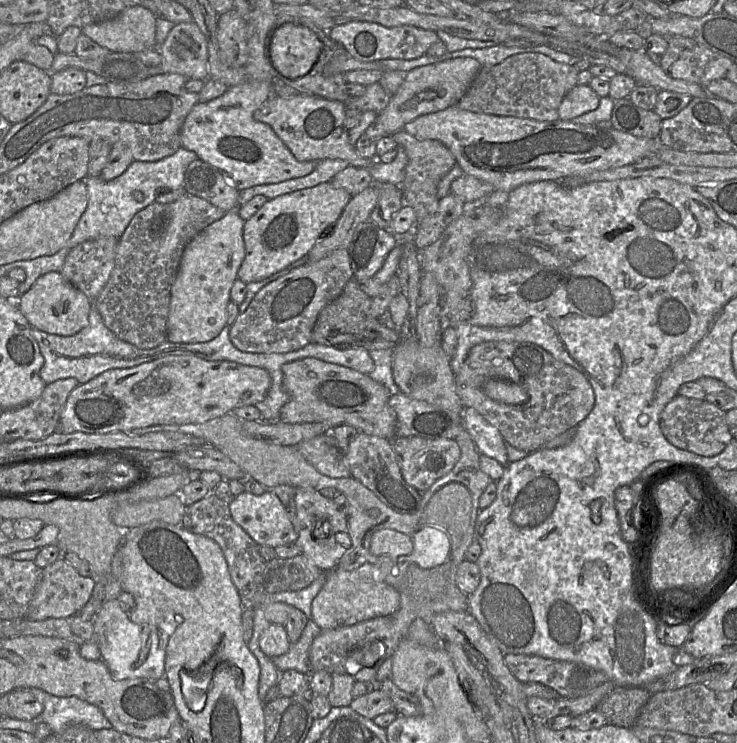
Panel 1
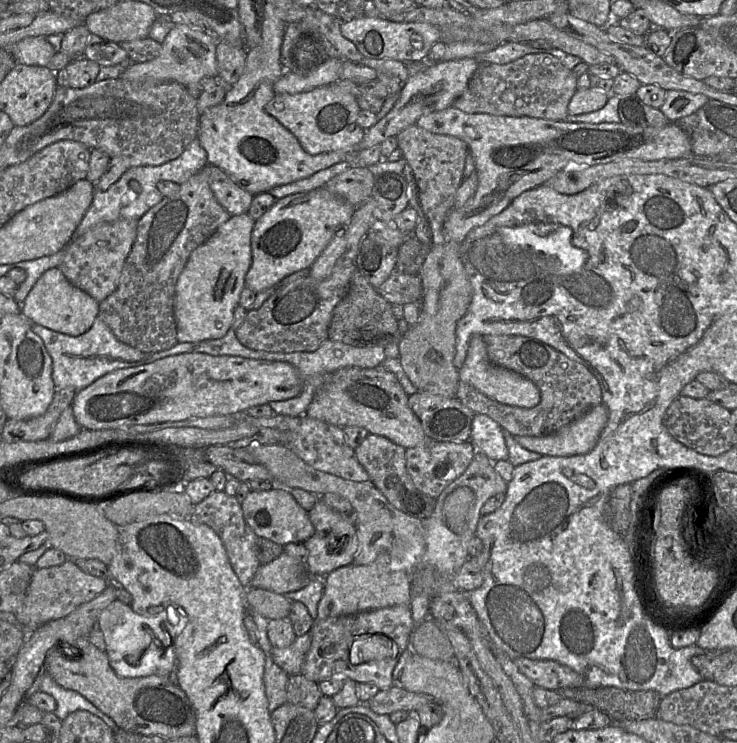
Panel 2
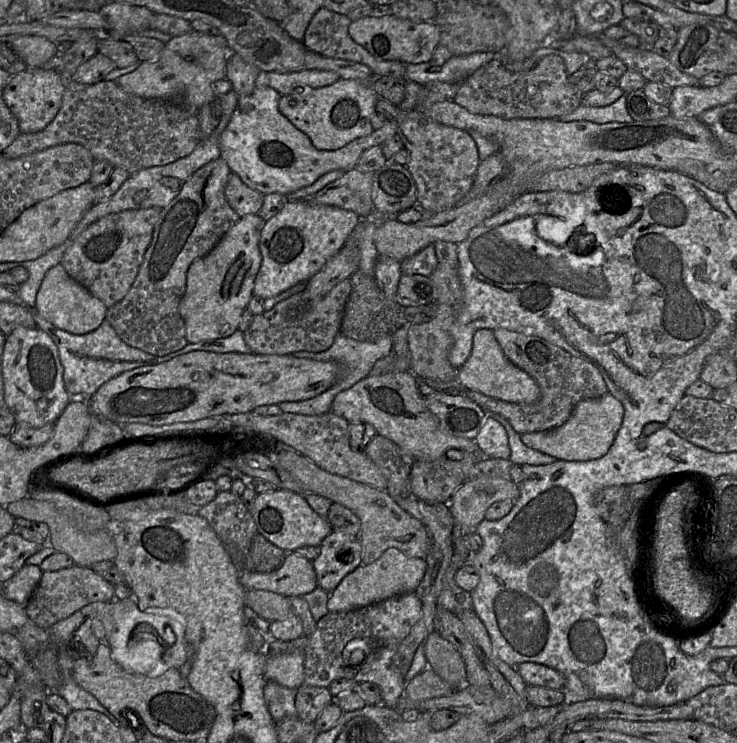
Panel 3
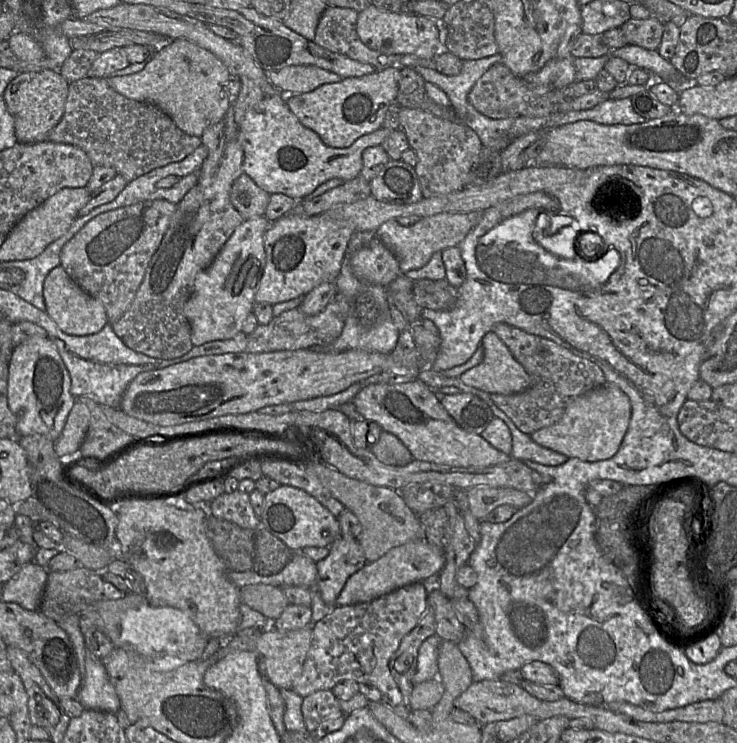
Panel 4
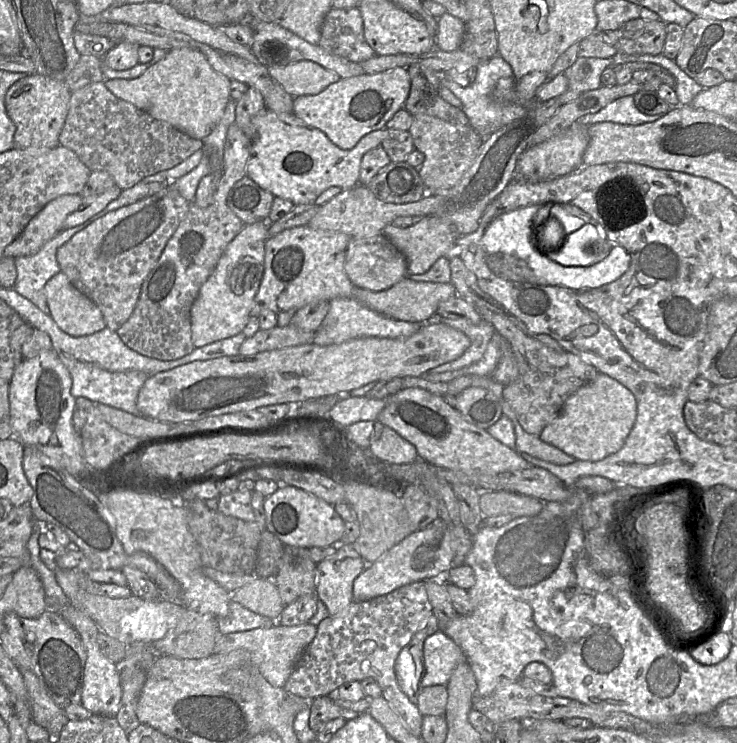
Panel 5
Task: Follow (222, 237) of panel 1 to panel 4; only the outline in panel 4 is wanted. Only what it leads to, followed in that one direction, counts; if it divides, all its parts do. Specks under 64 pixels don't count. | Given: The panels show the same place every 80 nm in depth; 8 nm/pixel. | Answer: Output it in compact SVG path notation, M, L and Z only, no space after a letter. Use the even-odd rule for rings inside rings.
M263 216L244 220L211 265L196 276L193 291L183 306L183 313L191 325L191 341L194 346L215 340L228 340L242 331L247 316L253 311L265 268L264 239L271 223Z

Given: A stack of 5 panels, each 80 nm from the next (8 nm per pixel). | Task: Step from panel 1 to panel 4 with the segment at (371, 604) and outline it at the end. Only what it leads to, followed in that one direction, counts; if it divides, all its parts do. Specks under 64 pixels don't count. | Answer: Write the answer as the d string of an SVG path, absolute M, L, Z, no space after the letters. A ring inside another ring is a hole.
M425 539L413 540L394 547L383 557L373 563L367 563L366 566L348 578L336 600L336 606L343 607L367 603L404 586L418 582L431 582L437 579L444 565L445 555L443 550L432 546Z

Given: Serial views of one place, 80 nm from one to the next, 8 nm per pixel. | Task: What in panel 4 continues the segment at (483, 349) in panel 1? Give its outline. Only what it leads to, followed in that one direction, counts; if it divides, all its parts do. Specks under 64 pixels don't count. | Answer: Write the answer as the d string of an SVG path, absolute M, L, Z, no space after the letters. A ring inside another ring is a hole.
M505 323L496 324L493 331L528 373L531 384L523 392L511 395L491 394L490 399L525 434L530 435L555 424L571 400L607 383L603 371L596 363L573 354L549 339Z

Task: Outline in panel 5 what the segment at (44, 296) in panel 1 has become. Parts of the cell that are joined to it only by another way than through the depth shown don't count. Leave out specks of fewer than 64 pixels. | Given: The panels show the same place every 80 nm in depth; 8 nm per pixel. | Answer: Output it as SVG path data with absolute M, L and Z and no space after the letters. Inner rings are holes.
M62 271L45 284L45 296L50 316L68 335L86 336L106 328L97 305L80 292Z

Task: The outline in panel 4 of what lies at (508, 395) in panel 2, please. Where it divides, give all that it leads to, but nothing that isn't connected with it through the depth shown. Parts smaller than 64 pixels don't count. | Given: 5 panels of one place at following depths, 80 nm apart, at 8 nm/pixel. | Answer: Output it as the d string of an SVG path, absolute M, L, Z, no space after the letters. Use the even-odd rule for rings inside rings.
M493 330L485 334L481 347L481 363L461 374L462 383L489 394L503 395L520 393L530 386L530 376Z

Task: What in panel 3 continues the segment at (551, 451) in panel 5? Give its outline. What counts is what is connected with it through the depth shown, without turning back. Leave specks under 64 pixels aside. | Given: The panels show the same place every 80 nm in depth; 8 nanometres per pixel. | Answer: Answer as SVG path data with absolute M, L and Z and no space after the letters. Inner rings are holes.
M488 413L488 416L497 420L505 428L507 435L508 435L509 447L511 450L509 460L514 465L518 465L518 466L522 466L525 464L547 465L547 464L554 463L555 461L558 460L550 455L544 454L542 452L539 452L537 450L527 447L521 441L521 435L518 434L513 429L511 424L499 414Z

